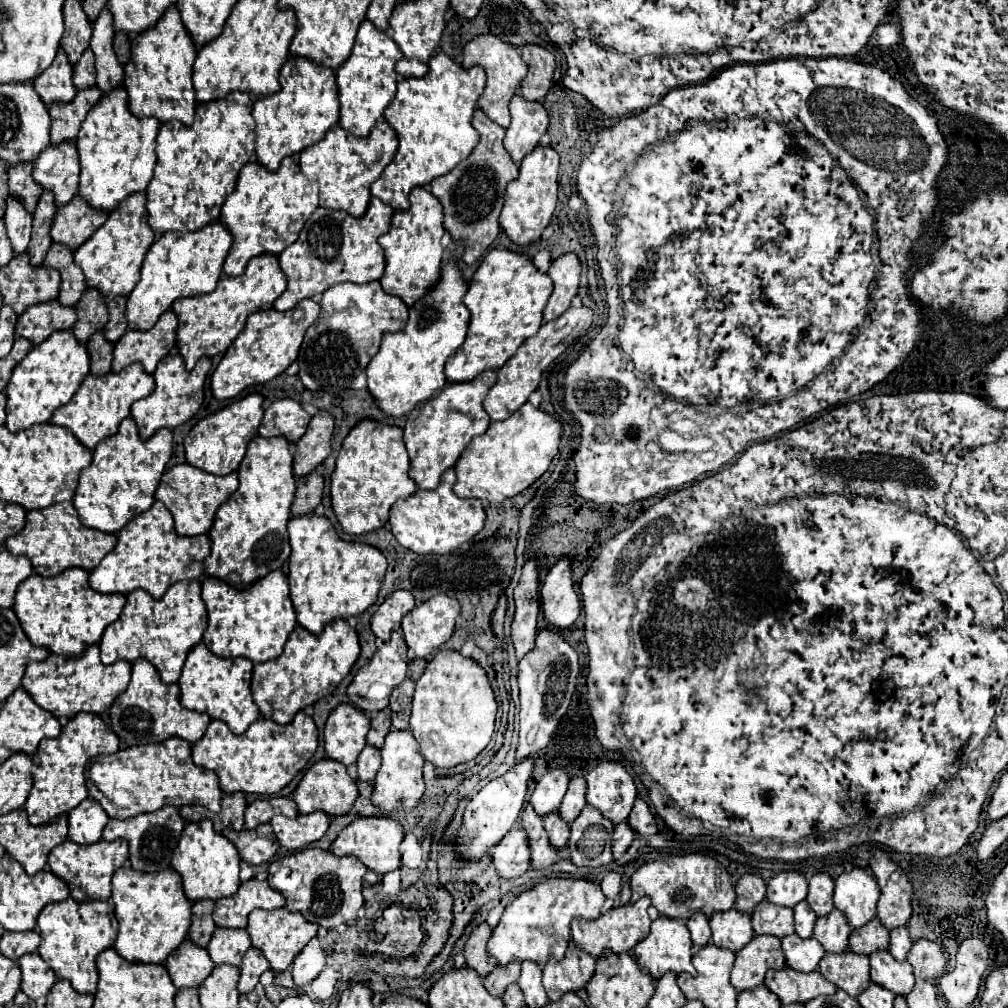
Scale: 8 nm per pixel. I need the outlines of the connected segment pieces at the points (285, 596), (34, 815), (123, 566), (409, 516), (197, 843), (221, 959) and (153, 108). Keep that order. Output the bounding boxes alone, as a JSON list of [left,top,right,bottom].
[[202,569,298,663],[24,713,118,825],[90,501,212,599],[390,469,484,555],[172,819,240,901],[208,927,252,965],[124,5,196,125]]

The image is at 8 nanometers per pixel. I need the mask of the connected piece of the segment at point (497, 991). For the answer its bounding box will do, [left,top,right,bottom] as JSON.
[484,961,520,995]

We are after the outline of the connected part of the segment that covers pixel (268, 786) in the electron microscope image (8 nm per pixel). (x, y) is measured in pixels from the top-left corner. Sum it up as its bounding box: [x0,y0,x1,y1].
[192,711,318,795]

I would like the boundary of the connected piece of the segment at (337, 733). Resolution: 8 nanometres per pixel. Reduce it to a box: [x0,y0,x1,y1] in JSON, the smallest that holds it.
[324,703,370,767]

